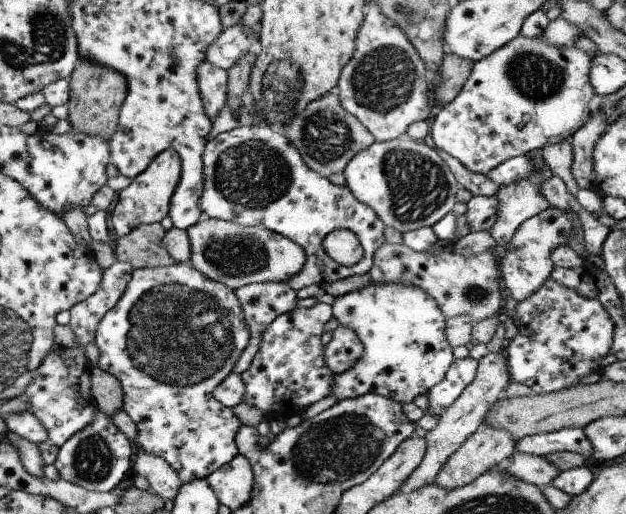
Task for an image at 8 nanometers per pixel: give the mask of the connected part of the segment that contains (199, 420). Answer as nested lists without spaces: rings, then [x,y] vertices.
[[[179,263],[135,269],[123,296],[97,327],[97,366],[116,377],[122,386],[121,408],[137,427],[134,448],[164,458],[183,483],[208,477],[239,454],[235,437],[240,420],[232,408],[214,397],[213,391],[233,372],[250,334],[235,290]]]

